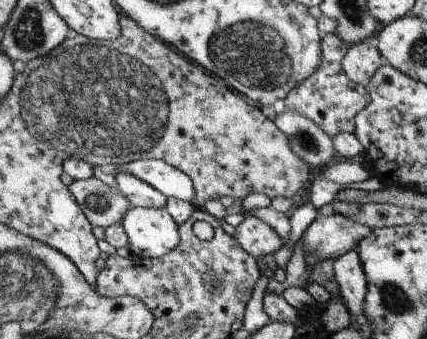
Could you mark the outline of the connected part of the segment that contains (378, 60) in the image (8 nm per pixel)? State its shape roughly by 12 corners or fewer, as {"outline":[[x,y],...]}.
{"outline":[[375,41],[350,45],[341,65],[352,82],[366,87],[382,66]]}

